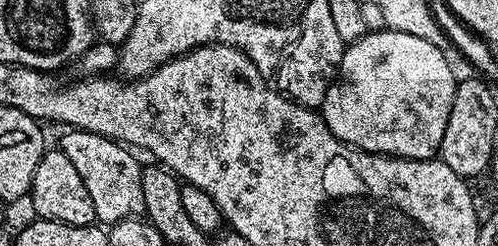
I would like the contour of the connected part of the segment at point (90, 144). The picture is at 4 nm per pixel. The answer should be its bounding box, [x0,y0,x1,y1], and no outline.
[57,129,145,224]

